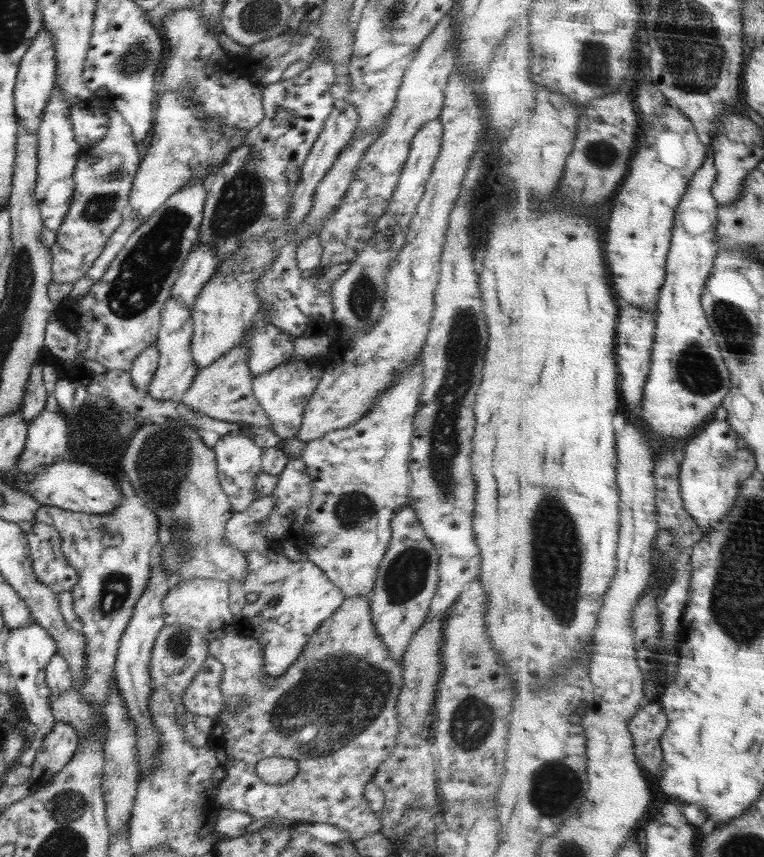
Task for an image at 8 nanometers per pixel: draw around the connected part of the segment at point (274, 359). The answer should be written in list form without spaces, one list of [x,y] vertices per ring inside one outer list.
[[[256,323],[247,336],[247,363],[251,375],[258,376],[282,365],[288,359],[296,358],[295,338],[296,336],[279,330],[272,323]]]

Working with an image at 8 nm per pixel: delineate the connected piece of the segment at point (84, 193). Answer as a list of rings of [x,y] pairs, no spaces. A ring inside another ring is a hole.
[[[114,107],[107,112],[106,135],[96,144],[85,148],[74,168],[74,194],[70,202],[69,212],[64,217],[64,222],[57,230],[56,242],[51,246],[52,281],[50,284],[76,283],[82,276],[86,276],[92,268],[96,258],[100,256],[104,245],[122,222],[122,217],[130,211],[130,189],[132,181],[140,166],[140,154],[136,142],[133,140],[131,126]]]

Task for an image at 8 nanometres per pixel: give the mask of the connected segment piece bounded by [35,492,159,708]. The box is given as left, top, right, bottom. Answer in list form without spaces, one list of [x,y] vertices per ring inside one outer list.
[[[121,493],[120,504],[108,514],[88,514],[72,512],[57,506],[40,505],[35,514],[36,523],[53,526],[61,536],[61,551],[66,560],[76,569],[79,581],[71,588],[74,612],[82,621],[80,632],[86,639],[86,664],[84,682],[77,688],[80,697],[89,705],[97,704],[103,708],[108,697],[108,687],[114,676],[118,646],[124,630],[132,617],[132,610],[145,591],[151,574],[150,550],[158,542],[159,520],[152,509],[136,494],[126,497]]]

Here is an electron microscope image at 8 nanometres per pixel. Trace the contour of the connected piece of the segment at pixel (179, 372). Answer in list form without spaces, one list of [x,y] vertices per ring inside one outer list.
[[[170,296],[163,306],[161,327],[156,342],[159,352],[159,365],[150,381],[147,392],[154,400],[172,400],[176,402],[190,388],[193,378],[200,370],[197,363],[193,362],[190,350],[192,335],[193,320],[190,306],[186,306],[183,302]]]

